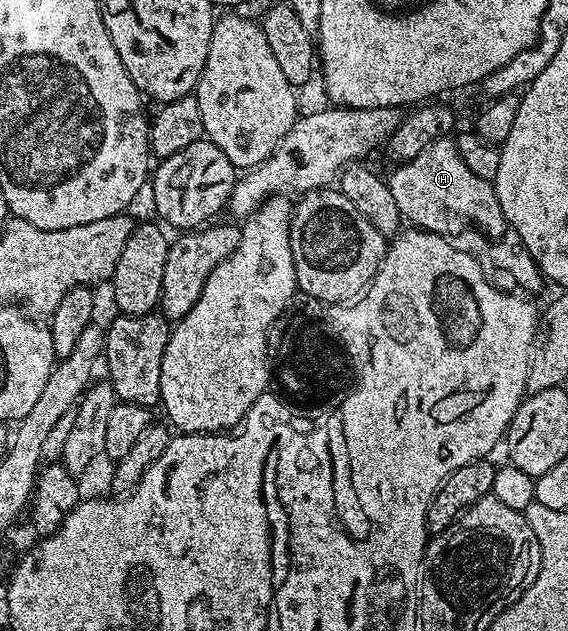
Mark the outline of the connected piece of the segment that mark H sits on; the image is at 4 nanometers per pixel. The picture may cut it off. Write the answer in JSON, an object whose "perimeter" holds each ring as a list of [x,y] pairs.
{"perimeter":[[[455,139],[434,142],[434,146],[422,150],[418,158],[396,166],[392,173],[387,173],[386,179],[401,217],[409,225],[443,236],[465,250],[481,248],[483,263],[489,269],[497,268],[513,284],[509,285],[521,293],[532,294],[528,292],[536,292],[546,284],[544,273],[534,262],[530,250],[526,250],[518,230],[508,227],[493,181],[478,178],[474,170],[462,162]]]}

